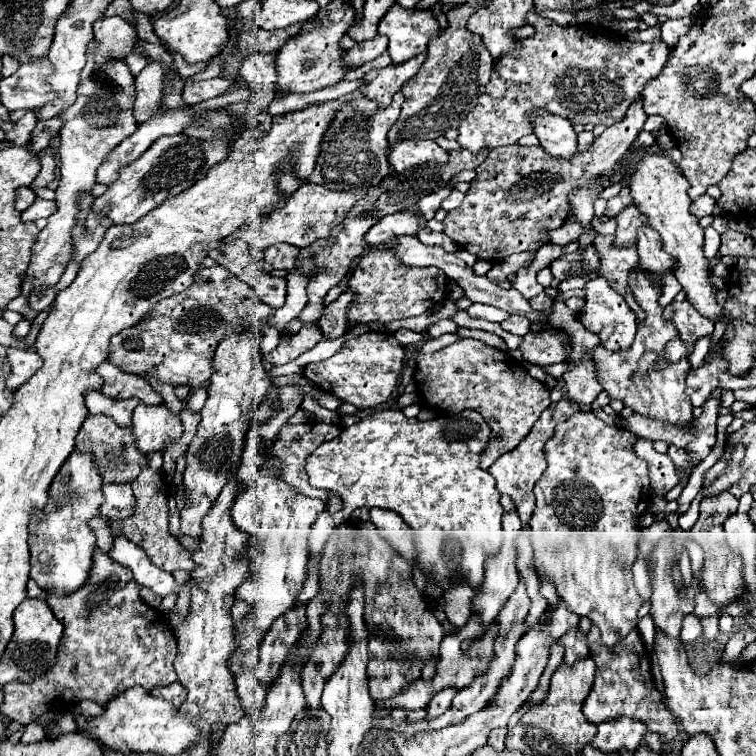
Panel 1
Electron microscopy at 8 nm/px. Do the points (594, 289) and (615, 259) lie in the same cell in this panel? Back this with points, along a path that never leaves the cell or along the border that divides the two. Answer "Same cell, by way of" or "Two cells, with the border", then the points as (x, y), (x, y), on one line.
Two cells, with the border (601, 277), (605, 277), (609, 286), (625, 297), (627, 306), (635, 313), (639, 322)

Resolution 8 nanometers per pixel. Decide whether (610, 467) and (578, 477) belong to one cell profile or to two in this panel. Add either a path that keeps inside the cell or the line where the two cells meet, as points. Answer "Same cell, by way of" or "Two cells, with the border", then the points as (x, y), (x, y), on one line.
Same cell, by way of (606, 474)

